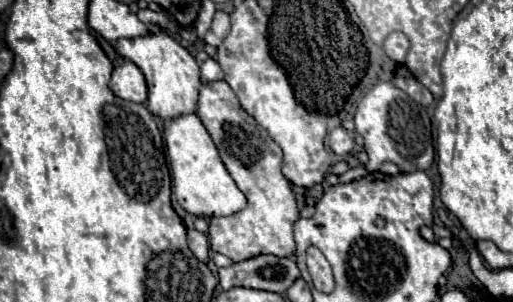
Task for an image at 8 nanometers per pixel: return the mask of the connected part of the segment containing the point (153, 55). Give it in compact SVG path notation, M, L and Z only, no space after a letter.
M157 31L133 39L117 39L115 51L125 59L133 61L145 75L147 89L149 89L147 109L153 115L159 115L163 121L169 121L179 115L193 113L197 109L197 97L201 89L199 65L191 57L191 53L185 47L181 47L169 33Z

